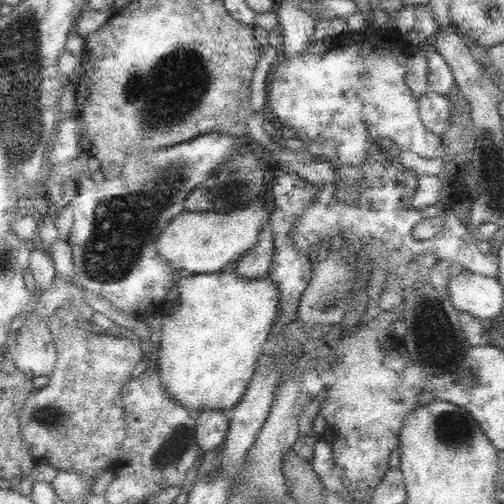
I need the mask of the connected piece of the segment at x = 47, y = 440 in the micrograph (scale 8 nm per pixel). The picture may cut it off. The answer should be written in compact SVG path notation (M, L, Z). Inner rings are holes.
M73 305L60 308L47 318L58 360L48 385L28 396L18 419L22 441L36 464L45 463L58 471L74 471L92 483L121 456L126 436L121 391L131 380L138 362L143 360L143 338L126 328L121 336L111 335L91 322L90 329L84 330L80 322L86 321Z

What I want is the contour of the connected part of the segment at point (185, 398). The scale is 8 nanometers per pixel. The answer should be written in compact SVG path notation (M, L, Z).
M218 271L216 274L198 274L182 277L177 282L178 290L178 308L172 310L172 314L168 316L168 322L166 326L162 328L162 342L160 342L160 358L158 358L158 370L162 387L166 390L166 393L175 401L178 402L183 408L188 408L190 411L196 411L199 413L195 424L195 439L200 447L200 452L208 454L211 450L214 450L217 446L225 443L227 432L229 429L229 420L226 419L226 409L233 409L236 404L240 403L242 396L248 389L250 379L258 367L258 358L261 356L261 348L265 344L267 339L270 339L270 331L272 326L278 321L276 310L278 310L278 304L280 304L280 291L278 291L278 285L268 277L261 279L246 279L238 277L234 271Z

